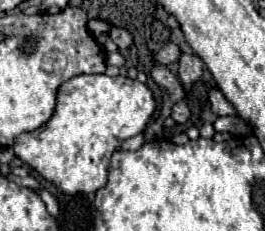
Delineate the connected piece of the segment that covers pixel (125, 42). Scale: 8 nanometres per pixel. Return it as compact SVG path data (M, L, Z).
M111 27L111 31L109 31L109 37L111 37L111 39L117 43L117 47L119 47L121 51L127 51L127 49L133 45L133 39L131 39L129 31L125 31L125 29Z

